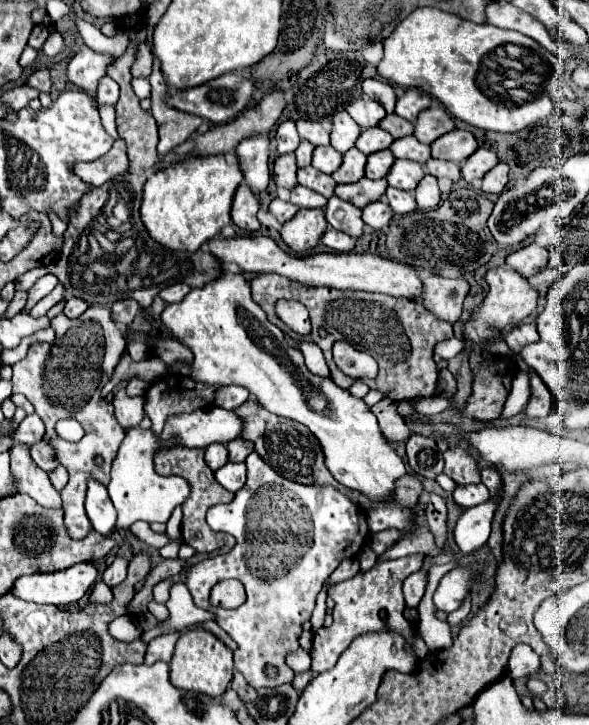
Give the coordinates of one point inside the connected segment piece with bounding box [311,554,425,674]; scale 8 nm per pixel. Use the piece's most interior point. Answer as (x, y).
(373, 602)

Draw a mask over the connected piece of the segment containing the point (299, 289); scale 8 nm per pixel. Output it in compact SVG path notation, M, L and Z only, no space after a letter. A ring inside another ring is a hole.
M259 274L251 280L253 300L267 312L267 318L275 316L277 300L297 300L301 302L311 316L311 334L305 340L313 340L321 346L331 378L343 386L351 386L347 378L331 358L331 346L335 340L347 340L357 344L359 350L369 352L379 364L379 376L373 380L373 388L383 392L385 398L395 402L415 400L425 396L437 396L437 378L439 370L433 362L433 346L441 340L453 336L453 326L449 322L437 320L425 306L407 298L393 298L387 294L375 292L353 292L353 290L333 290L333 288L307 288L299 282L293 282L277 274ZM319 328L327 330L327 336L319 334Z

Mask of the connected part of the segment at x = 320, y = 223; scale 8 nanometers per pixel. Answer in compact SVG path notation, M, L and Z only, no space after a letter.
M301 208L289 222L281 228L283 242L293 248L293 252L305 252L313 248L321 234L327 230L323 208Z

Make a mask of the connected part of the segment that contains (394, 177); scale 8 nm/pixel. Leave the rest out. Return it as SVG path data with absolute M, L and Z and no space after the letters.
M395 160L395 164L391 166L391 170L387 174L387 182L389 182L389 186L411 192L411 190L415 190L415 186L423 178L423 174L425 174L423 164L413 162L413 160Z

